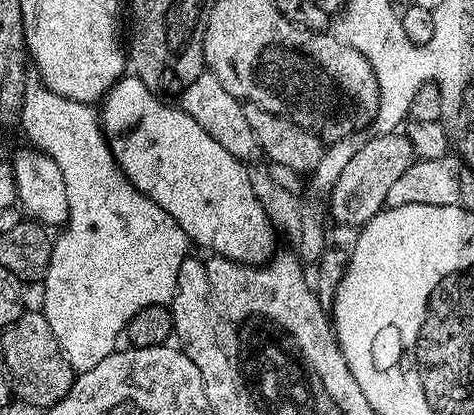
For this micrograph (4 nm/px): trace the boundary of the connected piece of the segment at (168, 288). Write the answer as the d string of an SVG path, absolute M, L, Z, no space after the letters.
M31 72L27 76L27 87L25 88L25 96L23 97L23 106L19 110L18 121L23 121L23 130L27 133L28 143L34 144L44 154L48 154L57 164L57 168L61 168L61 180L65 182L65 200L69 200L69 212L65 225L58 231L57 237L54 239L51 248L51 259L49 260L49 268L47 273L41 279L41 287L43 286L43 306L41 312L45 316L45 320L49 320L49 328L53 330L53 336L57 340L59 350L63 353L67 363L71 369L76 372L82 372L89 368L101 364L101 360L105 360L105 356L112 354L117 349L115 342L126 331L129 320L133 320L133 316L137 316L137 312L141 312L146 306L167 306L171 298L175 295L177 286L177 272L179 265L183 263L183 259L188 257L189 239L187 234L177 224L177 220L173 220L173 216L169 216L169 212L165 212L165 208L161 208L149 196L145 196L137 189L134 184L124 176L119 165L115 163L115 156L111 153L111 148L107 140L107 135L103 132L101 118L98 113L95 114L90 105L85 102L74 102L63 96L57 96L57 92L47 89L42 82L39 81L38 74Z

